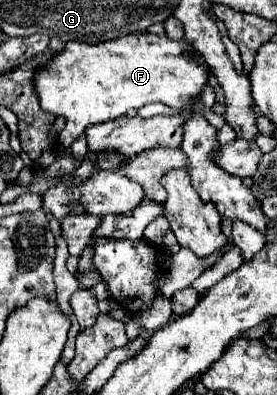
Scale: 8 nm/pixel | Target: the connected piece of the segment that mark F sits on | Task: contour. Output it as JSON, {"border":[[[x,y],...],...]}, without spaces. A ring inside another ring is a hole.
{"border":[[[151,33],[139,37],[125,35],[95,45],[67,41],[59,53],[35,69],[33,87],[43,111],[67,119],[69,127],[64,127],[58,139],[70,148],[85,127],[123,117],[129,109],[139,109],[147,103],[159,101],[191,113],[191,101],[201,95],[201,87],[207,83],[207,65],[183,57],[187,49],[191,49],[191,43],[185,39],[171,41],[167,35],[157,37]],[[62,132],[67,133],[69,140],[62,137]]]}

